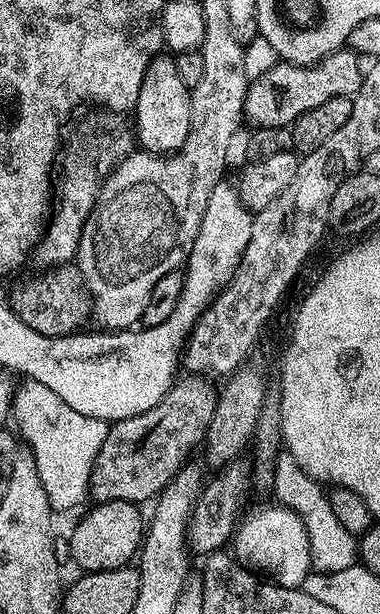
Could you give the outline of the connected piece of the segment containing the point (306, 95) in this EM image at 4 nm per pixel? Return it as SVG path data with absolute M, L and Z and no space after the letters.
M349 49L333 51L327 59L321 59L310 67L298 67L294 63L278 62L268 73L253 80L246 90L247 120L254 127L290 127L308 109L316 109L332 97L353 97L360 89L364 74L363 60Z

